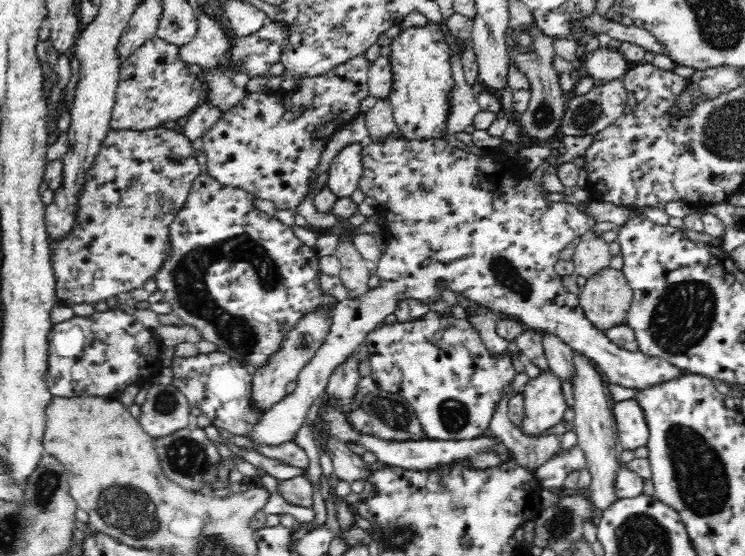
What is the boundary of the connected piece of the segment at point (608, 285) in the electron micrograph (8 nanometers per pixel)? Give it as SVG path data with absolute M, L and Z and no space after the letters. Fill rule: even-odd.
M604 269L587 278L578 295L579 307L601 331L621 326L633 301L633 290L622 271Z

